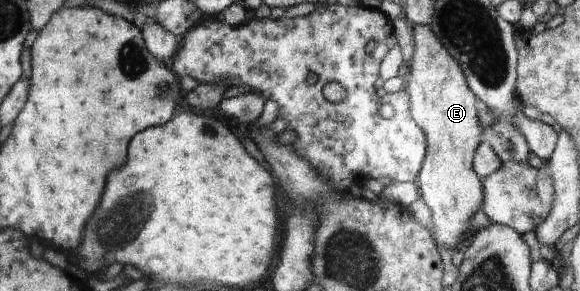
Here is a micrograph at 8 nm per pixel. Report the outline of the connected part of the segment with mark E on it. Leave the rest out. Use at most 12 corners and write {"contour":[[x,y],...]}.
{"contour":[[430,25],[404,90],[426,136],[416,184],[456,251],[481,208],[480,105]]}

